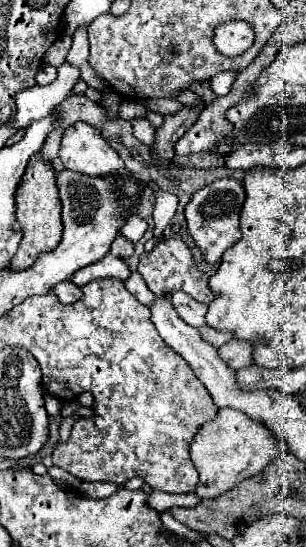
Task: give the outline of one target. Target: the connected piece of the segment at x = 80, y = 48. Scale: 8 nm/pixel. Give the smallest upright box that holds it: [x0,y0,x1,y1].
[67,26,97,83]

